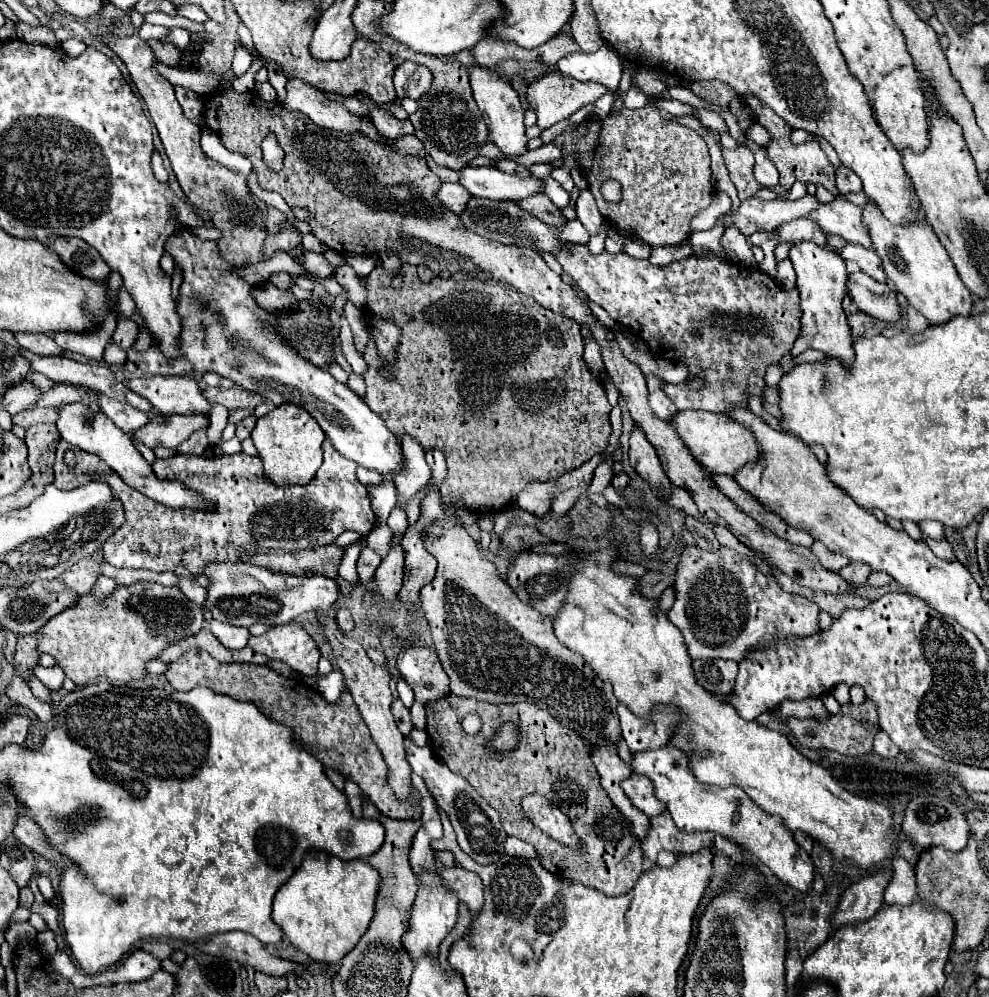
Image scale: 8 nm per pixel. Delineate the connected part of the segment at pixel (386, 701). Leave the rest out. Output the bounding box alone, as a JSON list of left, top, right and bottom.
[318,614,410,800]

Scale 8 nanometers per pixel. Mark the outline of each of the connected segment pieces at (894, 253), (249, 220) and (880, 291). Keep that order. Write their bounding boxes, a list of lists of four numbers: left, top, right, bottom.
[[864,202,972,324],[102,32,268,266],[848,272,900,322]]

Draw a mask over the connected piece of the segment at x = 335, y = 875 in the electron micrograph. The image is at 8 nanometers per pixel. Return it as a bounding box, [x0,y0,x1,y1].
[272,850,380,964]

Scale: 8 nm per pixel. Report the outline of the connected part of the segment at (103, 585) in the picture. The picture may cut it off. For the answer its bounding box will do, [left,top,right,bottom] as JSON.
[92,576,116,600]

